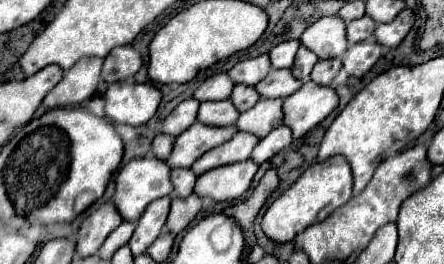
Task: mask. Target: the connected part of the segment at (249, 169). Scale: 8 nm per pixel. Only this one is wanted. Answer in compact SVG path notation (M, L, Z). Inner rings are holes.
M251 158L243 162L213 168L197 178L195 192L199 196L211 196L217 202L235 200L249 190L257 168L259 166Z

